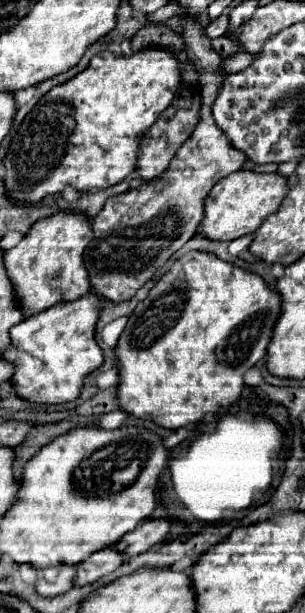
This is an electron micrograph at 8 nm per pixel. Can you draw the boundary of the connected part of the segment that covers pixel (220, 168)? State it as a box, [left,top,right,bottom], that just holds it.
[84,16,246,304]

